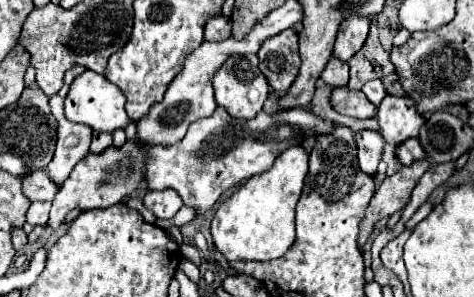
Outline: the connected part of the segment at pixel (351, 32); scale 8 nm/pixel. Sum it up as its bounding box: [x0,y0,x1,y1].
[333,16,371,62]

